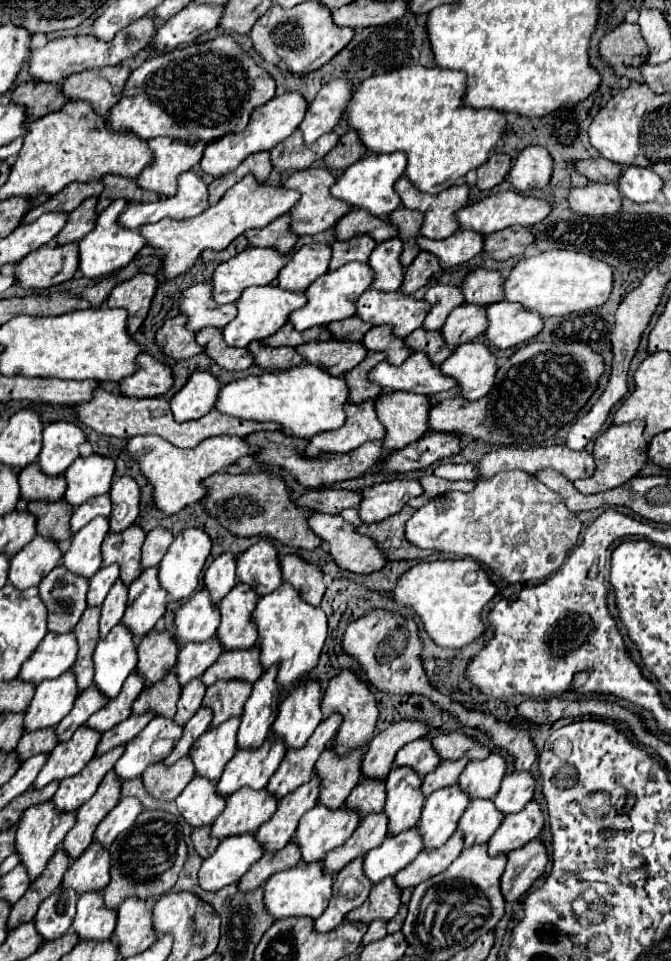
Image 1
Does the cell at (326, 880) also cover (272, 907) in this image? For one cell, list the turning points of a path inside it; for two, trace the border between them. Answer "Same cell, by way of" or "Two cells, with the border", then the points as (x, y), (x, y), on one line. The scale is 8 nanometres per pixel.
Same cell, by way of (286, 910)

